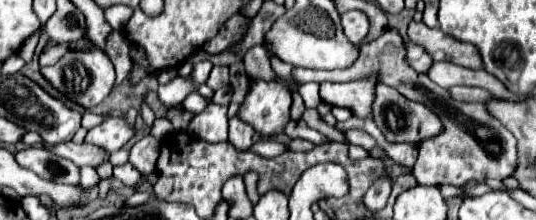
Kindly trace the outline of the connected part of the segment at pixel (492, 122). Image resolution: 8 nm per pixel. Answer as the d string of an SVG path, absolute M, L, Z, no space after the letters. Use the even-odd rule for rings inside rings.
M389 27L381 37L365 43L361 47L363 55L351 65L349 69L333 69L333 71L317 71L317 69L295 69L293 77L299 83L309 81L357 81L367 77L377 77L381 83L395 87L401 95L413 101L423 101L439 119L443 121L443 133L427 137L419 143L419 157L413 167L413 173L421 185L437 185L437 183L451 183L455 187L461 187L463 183L471 179L503 179L511 177L515 163L517 163L517 149L515 149L515 137L499 123L497 117L493 117L485 103L467 103L453 99L451 93L443 87L437 87L427 79L425 73L417 73L407 63L407 49L403 43L403 37L399 29Z

